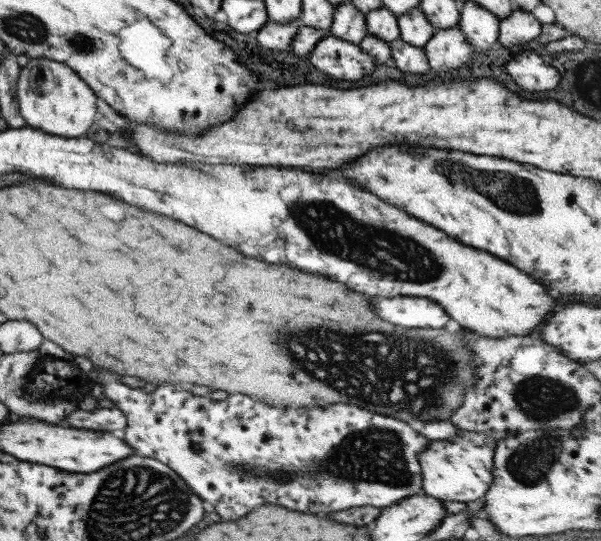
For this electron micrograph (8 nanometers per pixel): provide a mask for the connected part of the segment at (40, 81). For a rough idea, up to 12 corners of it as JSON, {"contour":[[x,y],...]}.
{"contour":[[28,59],[16,83],[27,127],[83,137],[95,95],[70,68]]}

